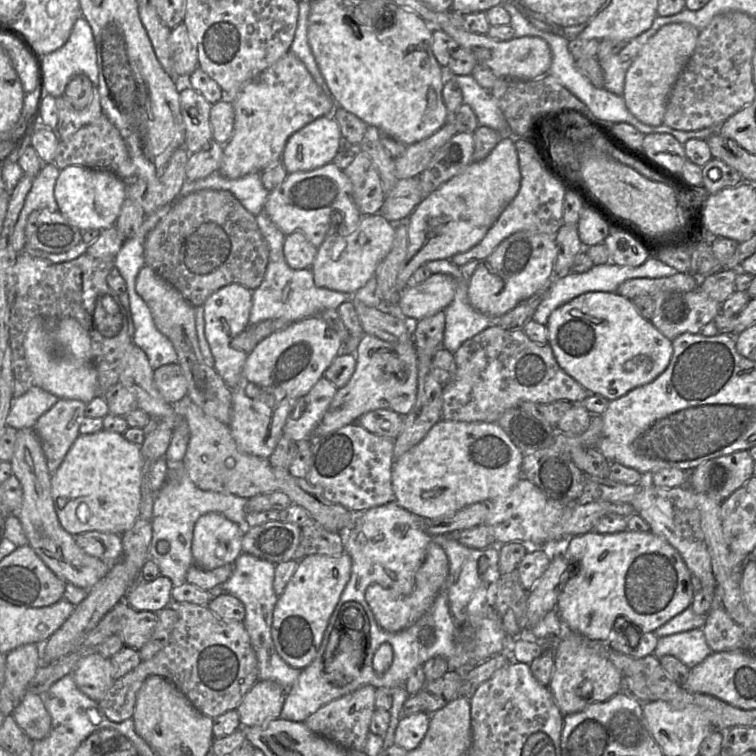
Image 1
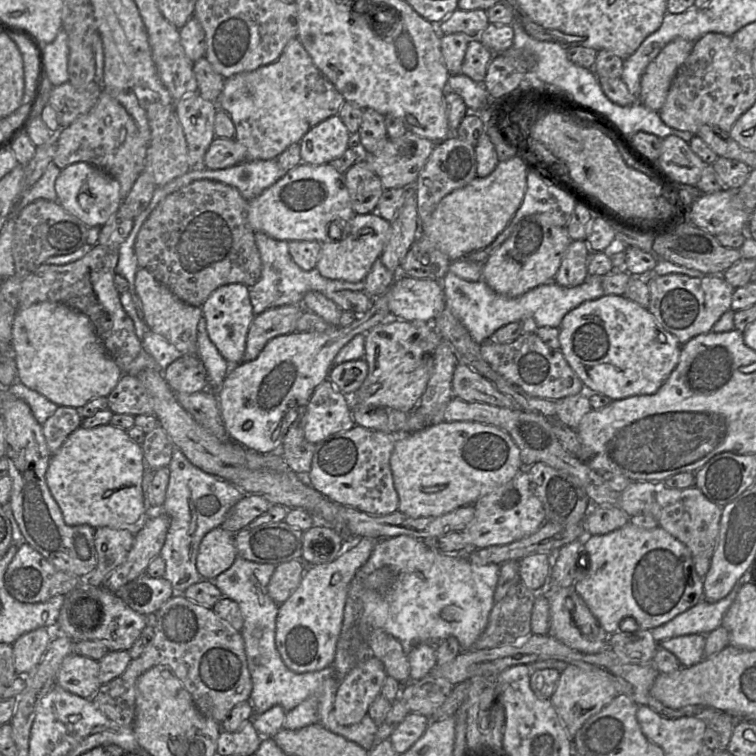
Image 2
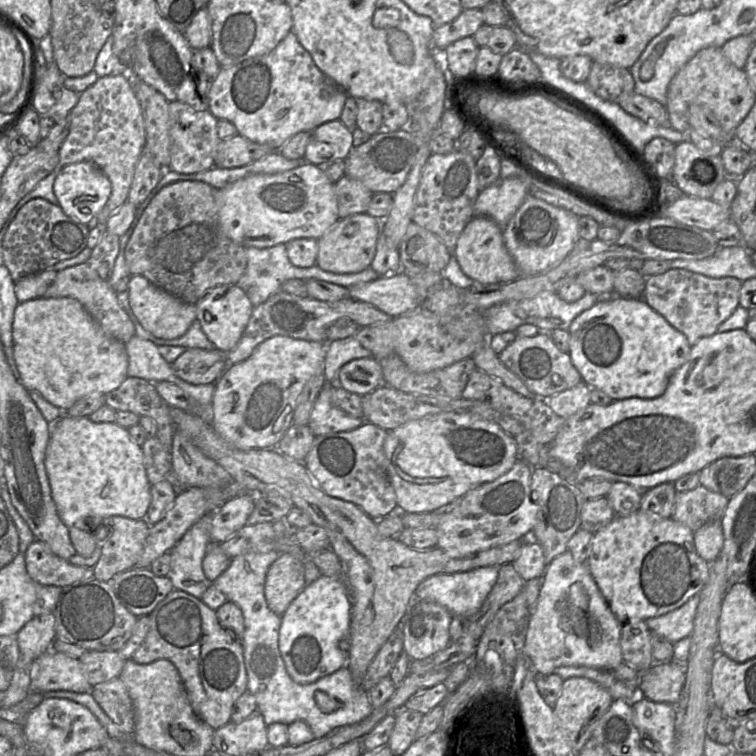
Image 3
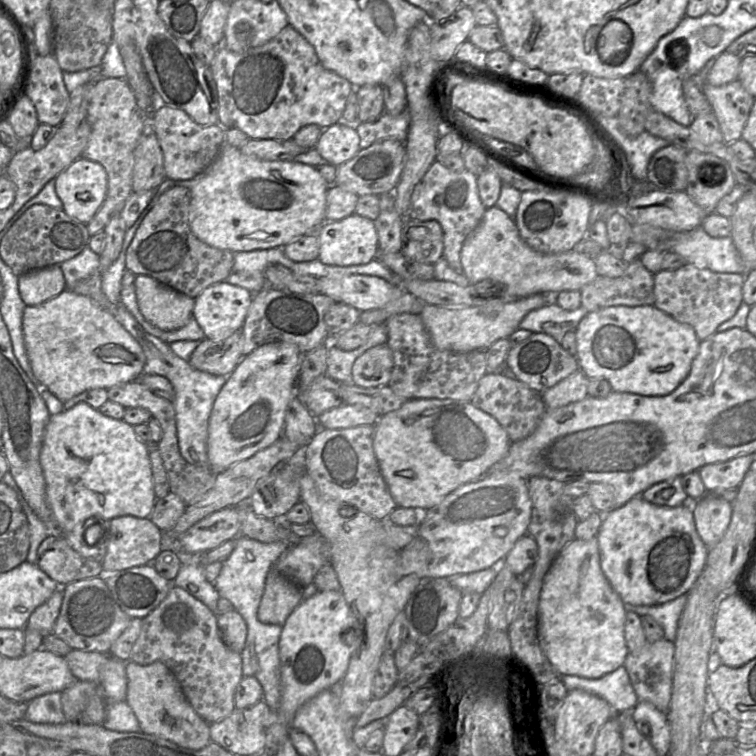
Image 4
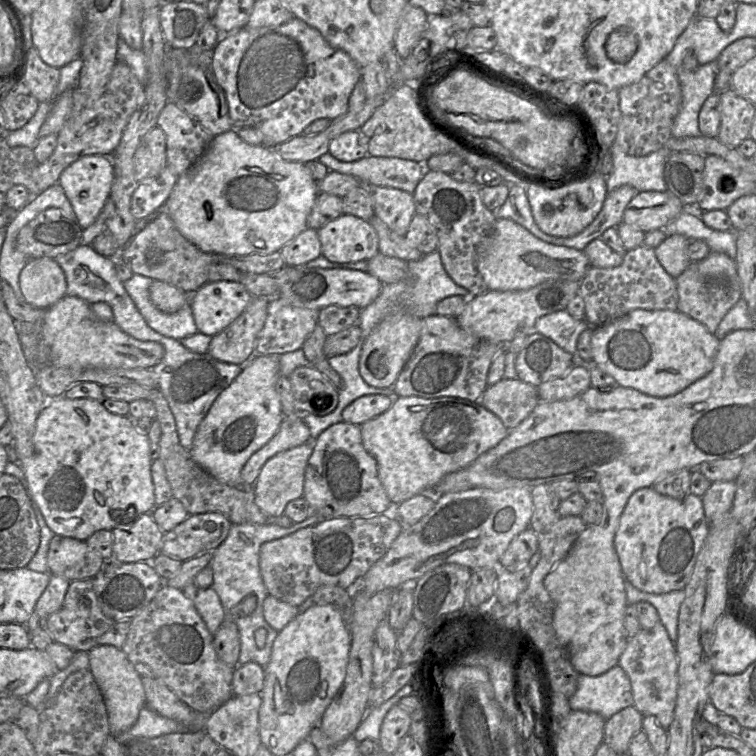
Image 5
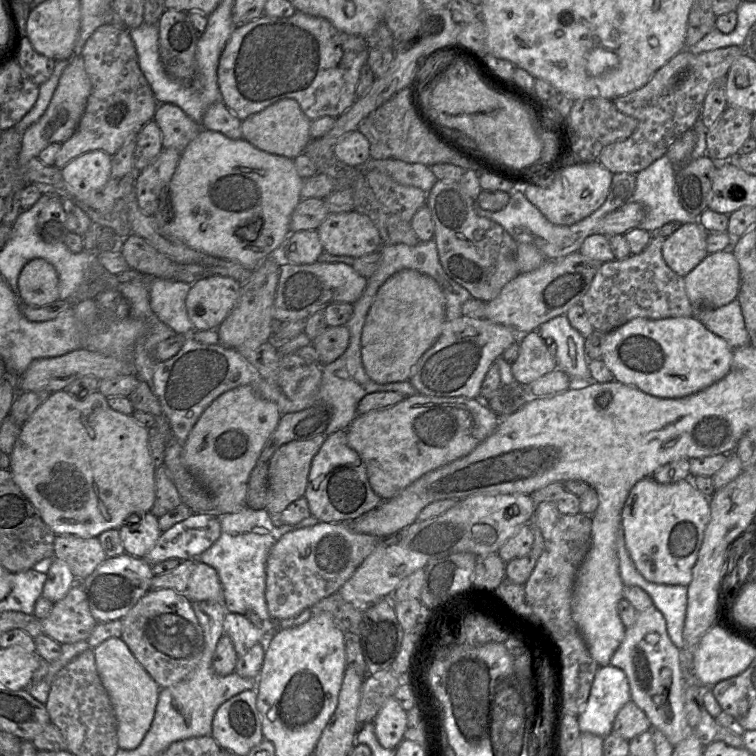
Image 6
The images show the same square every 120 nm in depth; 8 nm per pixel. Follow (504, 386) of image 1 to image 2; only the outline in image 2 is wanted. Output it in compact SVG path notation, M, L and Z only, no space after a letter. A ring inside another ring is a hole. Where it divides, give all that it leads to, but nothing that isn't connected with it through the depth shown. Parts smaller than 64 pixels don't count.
M522 333L515 341L507 344L488 339L480 344L480 351L483 359L494 371L521 387L530 396L557 401L585 393L583 383L560 349L550 348L535 333Z

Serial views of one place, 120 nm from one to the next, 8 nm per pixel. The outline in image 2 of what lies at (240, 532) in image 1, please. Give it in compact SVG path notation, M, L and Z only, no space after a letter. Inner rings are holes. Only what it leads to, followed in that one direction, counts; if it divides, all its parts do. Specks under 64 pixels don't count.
M217 527L203 537L196 560L197 570L203 580L213 581L238 558L235 534Z

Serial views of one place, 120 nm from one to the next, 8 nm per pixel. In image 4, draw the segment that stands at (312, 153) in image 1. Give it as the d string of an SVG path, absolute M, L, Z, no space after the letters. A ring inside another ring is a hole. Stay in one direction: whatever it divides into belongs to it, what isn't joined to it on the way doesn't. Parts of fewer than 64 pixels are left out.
M339 122L324 129L315 149L327 164L336 167L351 160L361 149L355 124Z

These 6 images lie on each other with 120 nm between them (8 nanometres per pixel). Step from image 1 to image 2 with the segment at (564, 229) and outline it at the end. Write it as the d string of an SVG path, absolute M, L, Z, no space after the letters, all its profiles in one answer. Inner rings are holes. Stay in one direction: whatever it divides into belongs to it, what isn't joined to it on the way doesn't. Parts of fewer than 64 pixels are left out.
M572 240L552 281L563 287L581 285L589 276L587 265L590 253L586 241Z

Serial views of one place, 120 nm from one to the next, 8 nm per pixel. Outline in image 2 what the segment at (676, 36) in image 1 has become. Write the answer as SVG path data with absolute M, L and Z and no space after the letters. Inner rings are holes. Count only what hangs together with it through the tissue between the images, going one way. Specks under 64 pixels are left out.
M676 38L649 63L640 81L639 100L644 106L658 112L666 100L672 80L693 46L693 42Z

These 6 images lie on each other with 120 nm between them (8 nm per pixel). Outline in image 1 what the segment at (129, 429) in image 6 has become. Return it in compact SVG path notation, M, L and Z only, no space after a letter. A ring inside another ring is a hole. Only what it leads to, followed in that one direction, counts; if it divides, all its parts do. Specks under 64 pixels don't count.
M101 430L80 434L68 450L57 470L51 475L51 494L61 526L68 533L78 535L99 531L122 535L135 523L141 502L140 445L128 441L123 434Z

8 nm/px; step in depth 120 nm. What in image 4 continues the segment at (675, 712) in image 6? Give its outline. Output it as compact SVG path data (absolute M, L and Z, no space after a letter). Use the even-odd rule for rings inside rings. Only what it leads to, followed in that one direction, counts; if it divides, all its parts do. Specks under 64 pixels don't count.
M663 638L653 643L646 641L645 645L638 652L628 652L624 661L624 667L628 672L639 700L650 702L659 710L666 713L669 709L672 693L674 653L674 642Z

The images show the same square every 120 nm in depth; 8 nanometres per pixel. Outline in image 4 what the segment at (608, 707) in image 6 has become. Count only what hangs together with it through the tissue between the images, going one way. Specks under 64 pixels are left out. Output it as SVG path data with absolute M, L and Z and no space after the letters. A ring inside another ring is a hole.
M624 665L600 678L565 675L561 681L568 692L584 690L605 699L615 713L630 712L639 701Z

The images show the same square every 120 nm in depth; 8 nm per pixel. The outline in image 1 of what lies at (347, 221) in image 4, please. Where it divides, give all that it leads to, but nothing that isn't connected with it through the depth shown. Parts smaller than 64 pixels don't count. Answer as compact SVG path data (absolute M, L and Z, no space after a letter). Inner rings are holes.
M382 214L362 216L357 228L347 236L328 236L318 247L316 257L310 267L314 284L319 288L353 295L375 276L380 262L390 252L395 238L396 225Z

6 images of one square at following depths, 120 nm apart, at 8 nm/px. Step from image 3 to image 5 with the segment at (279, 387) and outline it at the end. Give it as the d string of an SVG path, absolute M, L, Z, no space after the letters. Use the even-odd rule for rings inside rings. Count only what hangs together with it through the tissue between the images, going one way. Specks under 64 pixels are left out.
M255 354L241 373L215 399L199 424L189 453L193 460L221 483L243 488L240 473L250 456L262 448L278 431L284 419L276 382L280 376L279 355Z

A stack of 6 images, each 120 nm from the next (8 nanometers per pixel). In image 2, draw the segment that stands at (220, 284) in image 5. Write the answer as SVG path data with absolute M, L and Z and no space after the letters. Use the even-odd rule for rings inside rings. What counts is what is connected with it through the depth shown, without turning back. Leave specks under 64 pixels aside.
M227 284L216 289L201 306L206 321L207 334L219 353L230 364L243 361L246 337L254 319L249 296L249 287L244 284Z

